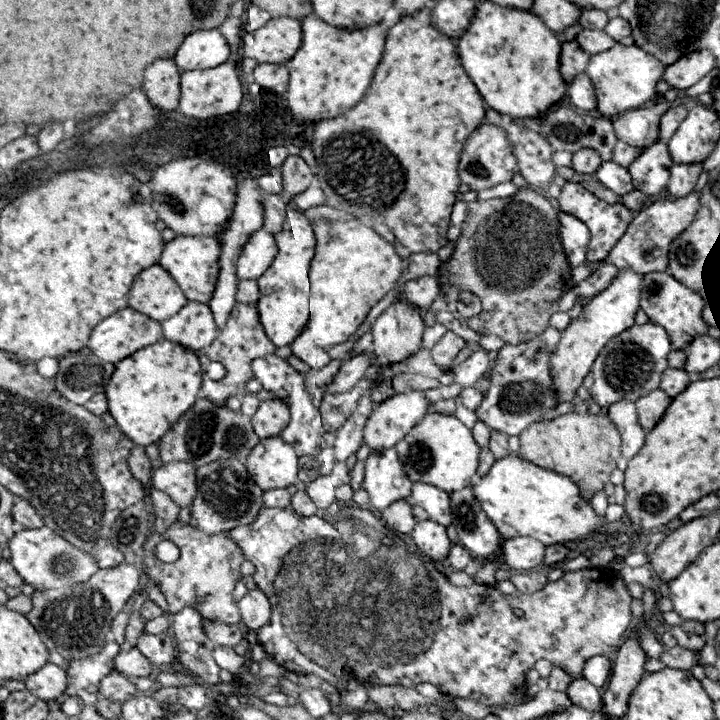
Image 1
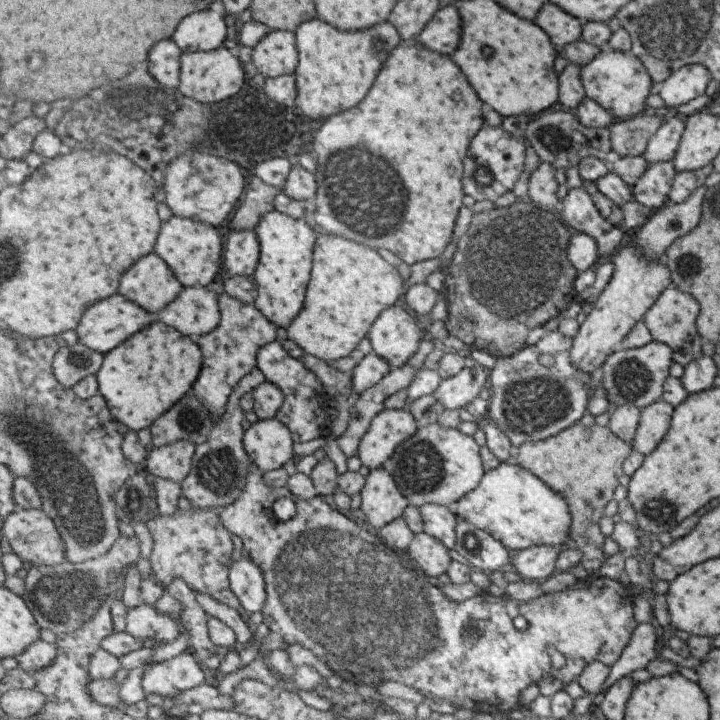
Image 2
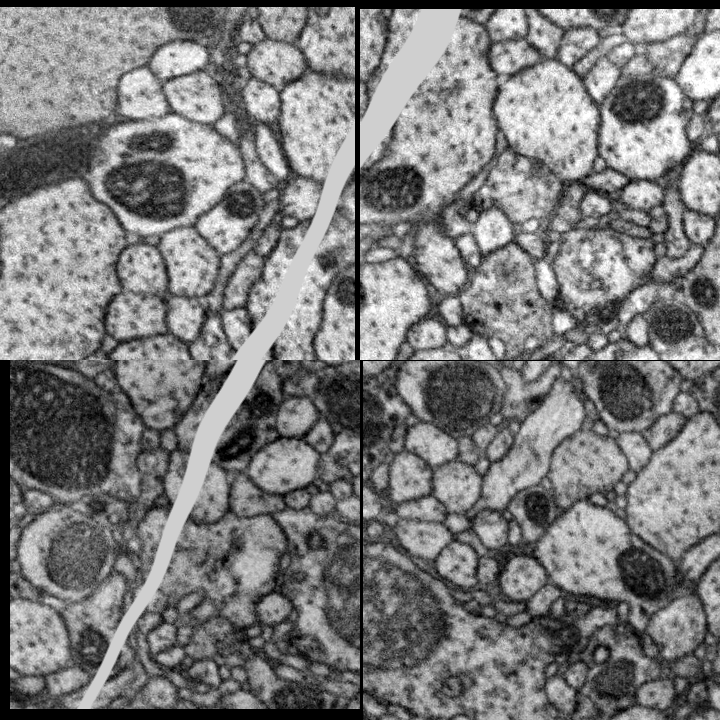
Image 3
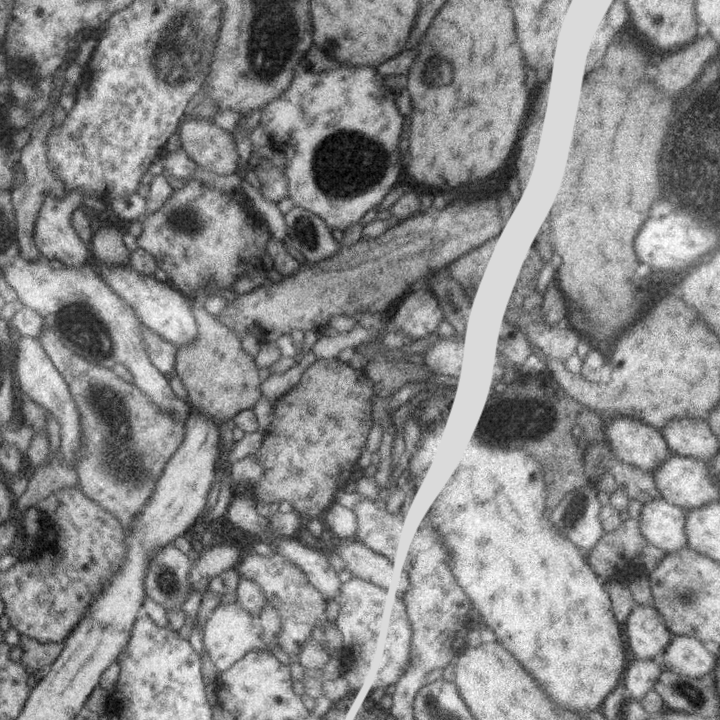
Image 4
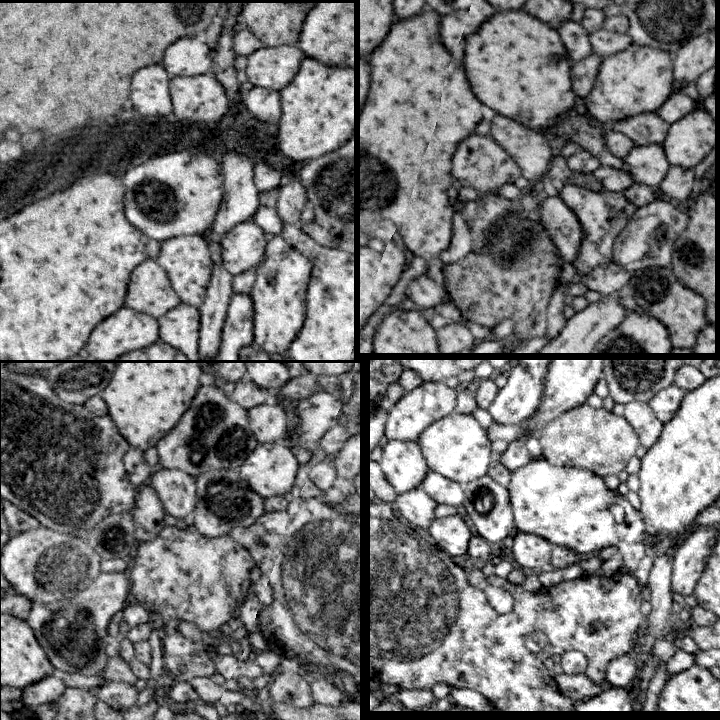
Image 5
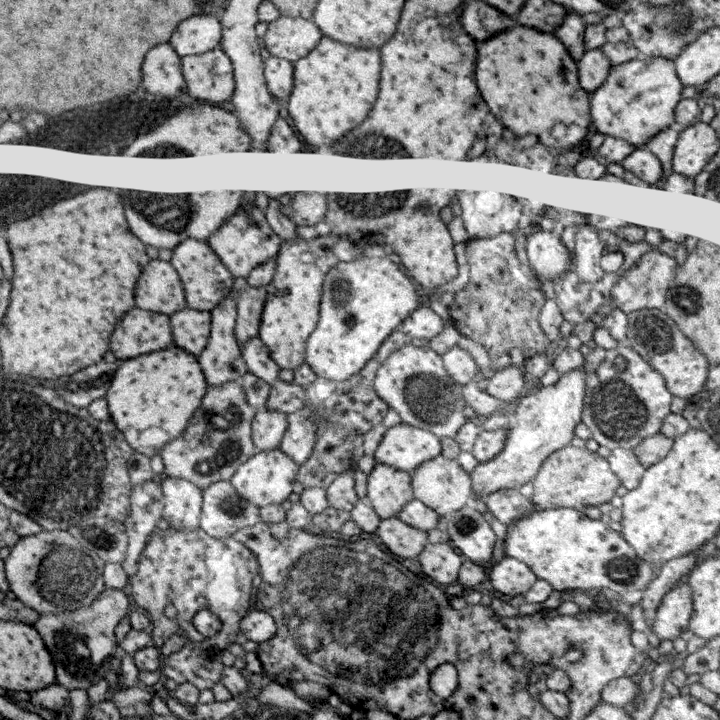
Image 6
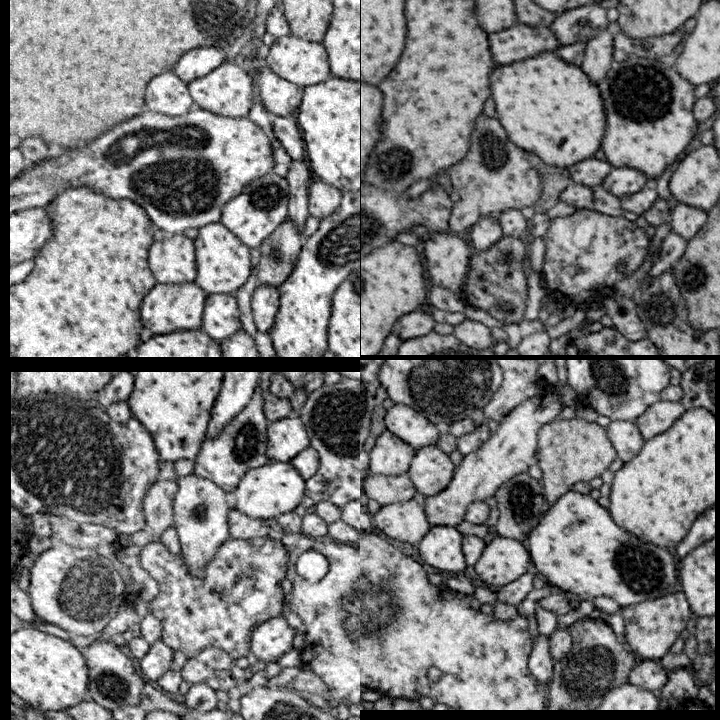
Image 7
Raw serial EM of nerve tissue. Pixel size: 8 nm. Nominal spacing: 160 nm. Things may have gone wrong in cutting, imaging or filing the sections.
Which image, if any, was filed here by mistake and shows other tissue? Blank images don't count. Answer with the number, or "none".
4

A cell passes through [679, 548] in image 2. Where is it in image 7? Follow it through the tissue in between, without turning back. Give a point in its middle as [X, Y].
[650, 628]

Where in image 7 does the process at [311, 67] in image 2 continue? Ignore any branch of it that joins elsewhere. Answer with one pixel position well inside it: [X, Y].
[346, 125]

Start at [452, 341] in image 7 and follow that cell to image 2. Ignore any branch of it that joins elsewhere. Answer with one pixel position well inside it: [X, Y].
[396, 336]

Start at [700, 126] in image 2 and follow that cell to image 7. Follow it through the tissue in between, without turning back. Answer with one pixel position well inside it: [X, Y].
[697, 180]

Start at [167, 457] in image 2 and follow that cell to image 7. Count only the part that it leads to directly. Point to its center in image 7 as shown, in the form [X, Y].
[203, 523]

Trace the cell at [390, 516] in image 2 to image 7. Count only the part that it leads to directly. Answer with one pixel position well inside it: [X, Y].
[391, 456]

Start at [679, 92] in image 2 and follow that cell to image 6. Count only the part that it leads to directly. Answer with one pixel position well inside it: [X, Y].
[703, 60]

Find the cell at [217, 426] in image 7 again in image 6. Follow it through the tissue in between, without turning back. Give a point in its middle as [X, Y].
[223, 361]

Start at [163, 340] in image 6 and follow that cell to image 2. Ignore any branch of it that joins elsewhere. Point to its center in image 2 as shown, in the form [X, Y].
[109, 323]

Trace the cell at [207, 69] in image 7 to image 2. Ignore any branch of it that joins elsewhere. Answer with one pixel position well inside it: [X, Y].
[206, 31]

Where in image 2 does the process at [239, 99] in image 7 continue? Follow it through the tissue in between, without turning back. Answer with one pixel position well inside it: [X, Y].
[214, 77]

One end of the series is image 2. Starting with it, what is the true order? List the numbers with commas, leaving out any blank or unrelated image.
2, 1, 5, 6, 3, 7

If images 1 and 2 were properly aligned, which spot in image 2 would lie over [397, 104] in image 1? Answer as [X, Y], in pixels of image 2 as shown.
[399, 117]

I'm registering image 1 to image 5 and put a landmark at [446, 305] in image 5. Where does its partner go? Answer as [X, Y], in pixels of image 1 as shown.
[446, 310]

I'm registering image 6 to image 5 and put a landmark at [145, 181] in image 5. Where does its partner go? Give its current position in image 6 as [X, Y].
[157, 153]

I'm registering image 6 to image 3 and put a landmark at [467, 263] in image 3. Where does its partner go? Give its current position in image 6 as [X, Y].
[458, 263]

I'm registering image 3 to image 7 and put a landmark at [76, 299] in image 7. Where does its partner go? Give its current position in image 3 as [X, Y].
[48, 303]

